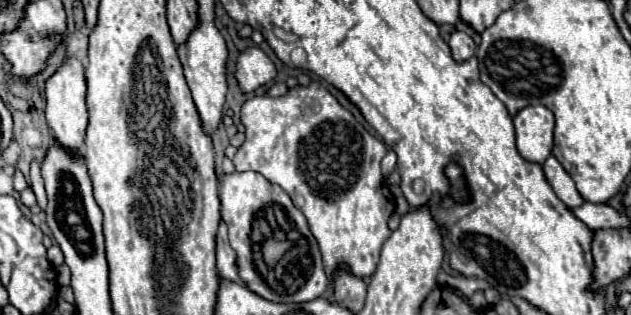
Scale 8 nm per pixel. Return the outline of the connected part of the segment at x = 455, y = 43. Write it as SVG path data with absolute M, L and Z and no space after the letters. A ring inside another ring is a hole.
M452 32L450 40L448 40L448 46L452 50L454 60L458 60L458 62L468 60L468 58L472 58L476 54L474 40L468 34L464 34L464 32Z

